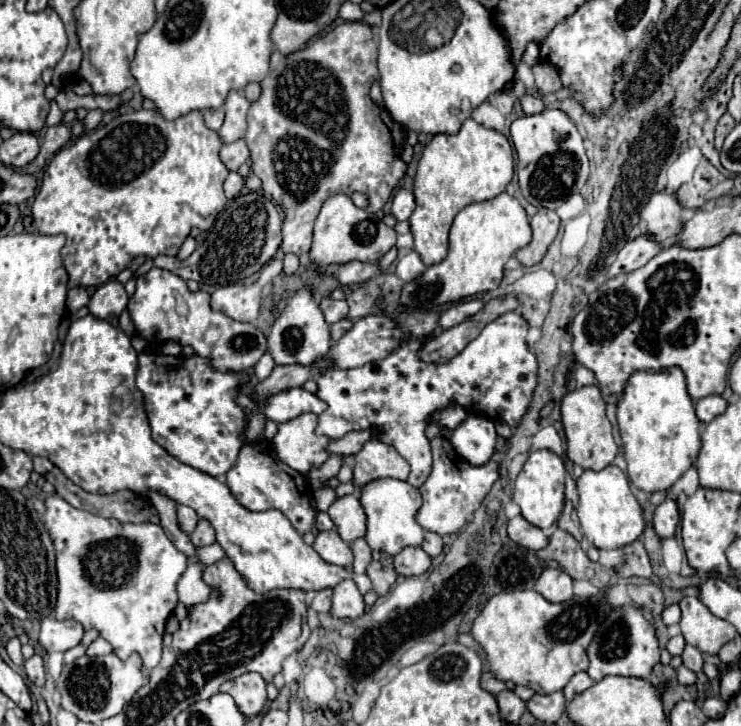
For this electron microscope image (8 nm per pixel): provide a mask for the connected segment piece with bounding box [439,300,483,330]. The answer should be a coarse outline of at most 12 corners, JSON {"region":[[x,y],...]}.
{"region":[[463,300],[449,306],[439,318],[447,330],[477,314],[481,300]]}

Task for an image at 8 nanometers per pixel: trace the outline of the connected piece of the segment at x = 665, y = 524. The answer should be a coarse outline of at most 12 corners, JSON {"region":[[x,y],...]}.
{"region":[[673,500],[653,514],[655,534],[665,540],[677,530],[681,516]]}

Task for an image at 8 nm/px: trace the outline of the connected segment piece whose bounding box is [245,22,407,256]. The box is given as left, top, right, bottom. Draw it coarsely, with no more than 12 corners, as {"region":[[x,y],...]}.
{"region":[[365,22],[273,52],[245,142],[309,252],[329,194],[383,208],[405,132]]}

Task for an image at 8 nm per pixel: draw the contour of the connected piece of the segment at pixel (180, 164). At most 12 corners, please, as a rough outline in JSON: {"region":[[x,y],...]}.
{"region":[[135,110],[49,162],[69,288],[177,256],[225,210],[197,110]]}

